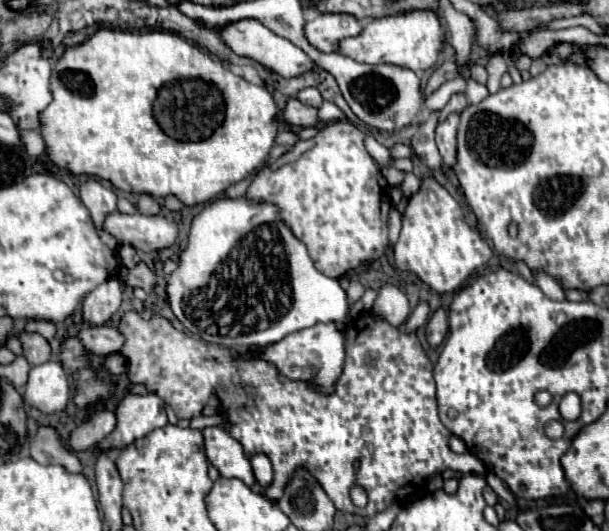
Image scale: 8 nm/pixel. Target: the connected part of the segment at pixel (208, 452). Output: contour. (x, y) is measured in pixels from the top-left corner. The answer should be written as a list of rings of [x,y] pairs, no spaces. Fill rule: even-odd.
[[[213,426],[203,430],[205,436],[205,456],[209,464],[213,464],[221,476],[239,478],[247,486],[255,484],[255,476],[243,448],[237,440],[233,440],[223,428]]]

